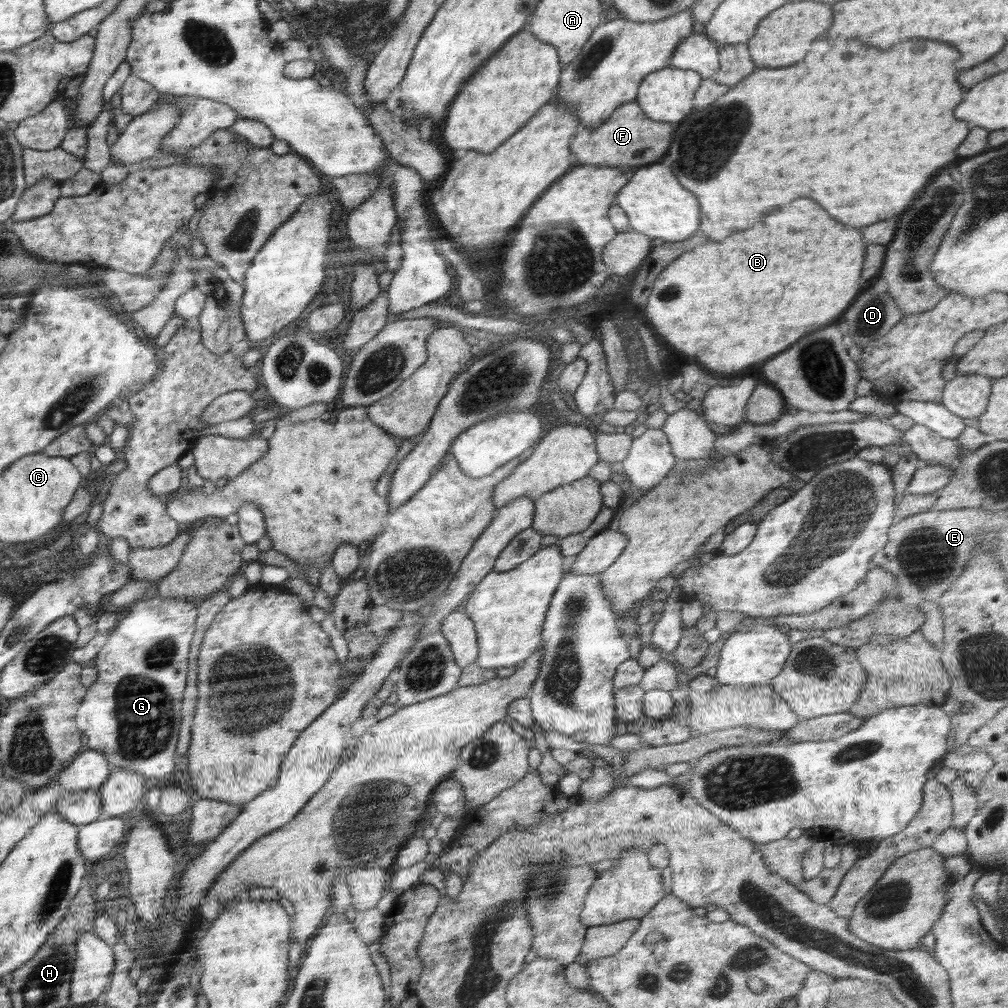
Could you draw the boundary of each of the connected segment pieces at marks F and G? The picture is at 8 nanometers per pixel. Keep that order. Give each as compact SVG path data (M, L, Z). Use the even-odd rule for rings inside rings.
M634 100L615 108L607 121L598 128L580 127L573 136L569 149L577 156L579 165L613 166L623 170L631 168L635 171L658 162L668 152L668 146L678 126L678 123L666 124L666 122L650 120Z
M148 595L131 607L128 615L120 622L117 622L116 628L110 634L102 635L98 642L92 646L88 643L82 647L76 654L77 660L84 660L90 665L98 668L98 679L90 686L89 692L86 693L86 699L82 702L81 708L77 709L77 722L79 730L86 734L86 748L99 750L105 754L112 770L126 769L136 771L139 775L144 775L147 780L149 776L152 778L166 780L166 776L174 770L174 752L177 752L176 740L178 738L178 726L180 726L180 708L182 708L182 698L186 688L186 676L188 676L188 655L190 654L190 642L192 642L194 632L194 622L196 622L196 614L198 608L196 604L192 604L194 600L184 598L162 598Z

